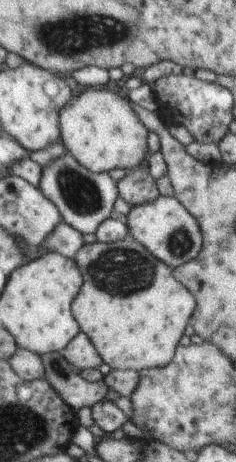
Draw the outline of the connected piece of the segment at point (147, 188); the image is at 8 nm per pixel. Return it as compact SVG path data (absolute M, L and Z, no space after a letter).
M140 169L128 171L126 175L117 182L119 196L131 207L135 207L154 200L161 191L156 180L151 178L149 172Z

